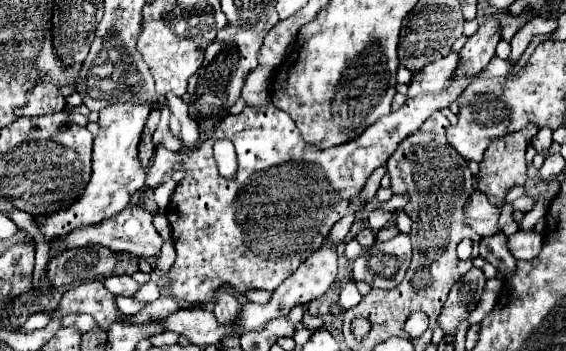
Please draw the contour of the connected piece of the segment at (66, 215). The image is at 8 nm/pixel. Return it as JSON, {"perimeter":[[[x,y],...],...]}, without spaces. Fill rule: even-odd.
{"perimeter":[[[120,102],[100,110],[100,120],[98,120],[100,132],[94,138],[92,178],[90,178],[90,186],[86,188],[86,194],[82,194],[82,198],[78,198],[78,202],[74,202],[70,210],[60,210],[58,214],[50,214],[50,218],[38,218],[42,226],[42,234],[50,242],[54,238],[68,234],[72,228],[94,224],[94,222],[100,222],[102,218],[116,216],[128,206],[130,194],[144,186],[146,168],[140,164],[138,144],[150,112],[152,112],[152,102],[138,102],[138,104]]]}

